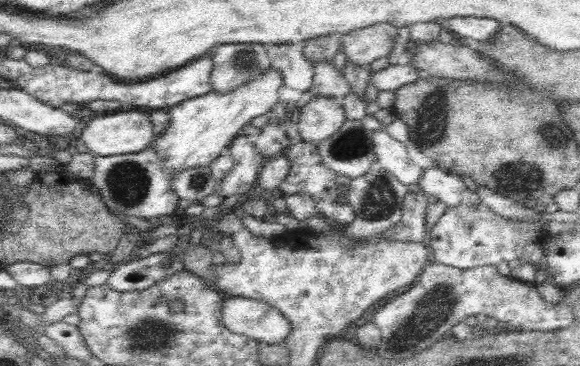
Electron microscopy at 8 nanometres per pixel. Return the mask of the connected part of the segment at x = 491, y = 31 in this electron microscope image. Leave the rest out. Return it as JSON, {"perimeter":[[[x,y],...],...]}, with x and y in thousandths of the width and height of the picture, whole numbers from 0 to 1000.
{"perimeter":[[[790,44],[769,52],[769,77],[793,104],[819,107],[824,115],[847,112],[862,79],[862,63],[841,49]]]}

